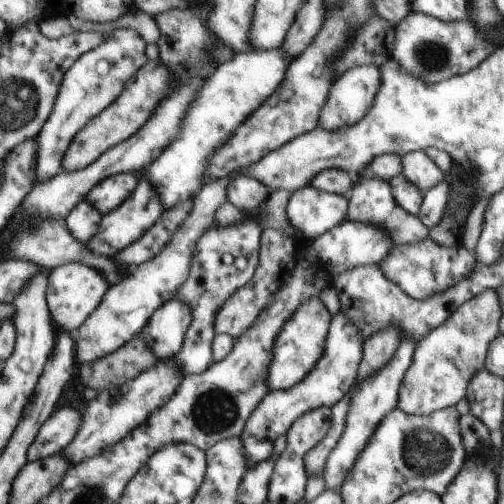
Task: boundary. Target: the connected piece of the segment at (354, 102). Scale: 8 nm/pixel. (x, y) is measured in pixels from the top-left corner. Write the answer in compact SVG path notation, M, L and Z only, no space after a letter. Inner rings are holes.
M374 65L354 66L344 71L344 74L333 81L328 98L320 111L320 128L328 132L336 132L360 122L368 108L374 102L374 96L380 86L380 70Z

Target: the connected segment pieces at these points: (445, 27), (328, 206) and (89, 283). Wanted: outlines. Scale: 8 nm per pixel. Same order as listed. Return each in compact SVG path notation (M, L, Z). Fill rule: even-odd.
M420 12L408 13L395 27L393 57L402 70L420 78L422 82L440 82L456 74L464 74L476 68L488 54L494 44L490 38L474 26L472 20L444 22ZM438 58L438 66L436 66Z
M308 185L304 186L302 190L296 190L296 192L291 193L286 216L288 216L288 220L294 226L294 230L296 230L298 236L306 236L315 240L346 220L348 202L349 199L346 197L327 193L314 188L312 185Z
M65 264L49 271L46 300L56 329L75 334L88 316L98 308L108 289L104 276L84 264Z

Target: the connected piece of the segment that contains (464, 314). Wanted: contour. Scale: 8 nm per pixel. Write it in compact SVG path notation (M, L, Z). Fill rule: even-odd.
M488 289L459 306L442 326L424 336L416 345L412 364L400 385L397 407L404 414L416 416L455 407L467 395L472 376L485 368L490 342L500 334L502 315L496 289Z

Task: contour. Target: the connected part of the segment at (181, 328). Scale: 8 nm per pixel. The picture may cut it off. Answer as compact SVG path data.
M174 297L152 314L140 336L158 360L167 360L180 352L191 322L192 308Z

